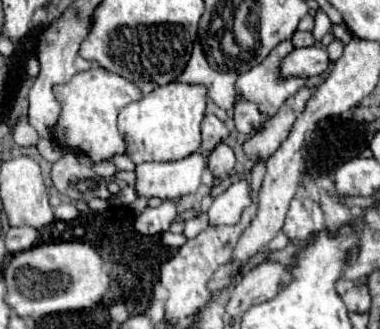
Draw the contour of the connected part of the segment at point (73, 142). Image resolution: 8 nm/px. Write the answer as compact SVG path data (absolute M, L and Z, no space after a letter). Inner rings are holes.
M99 65L75 75L71 83L57 85L55 95L61 101L61 117L53 129L53 139L59 145L81 147L93 161L111 159L115 153L125 153L125 137L117 131L117 113L143 97L141 89L131 81L105 71Z

